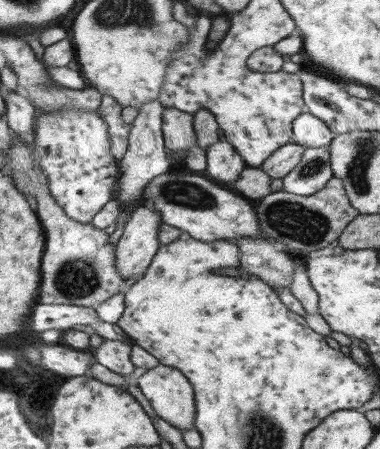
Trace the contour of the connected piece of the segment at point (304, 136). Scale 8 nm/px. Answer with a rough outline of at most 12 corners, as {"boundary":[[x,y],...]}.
{"boundary":[[309,111],[295,120],[294,142],[330,147],[336,135]]}

